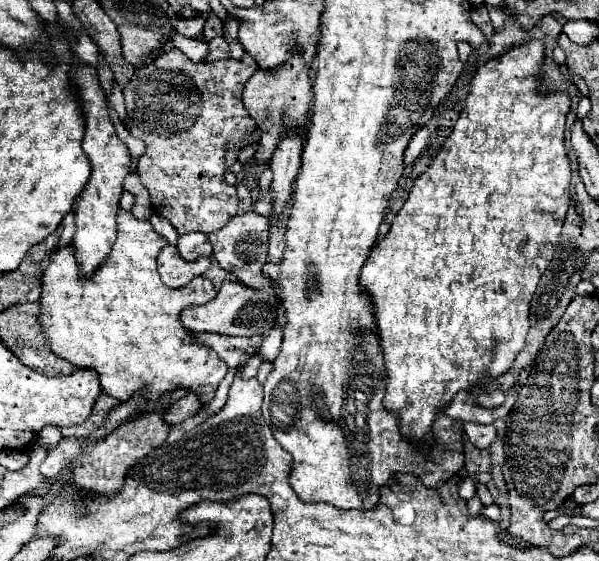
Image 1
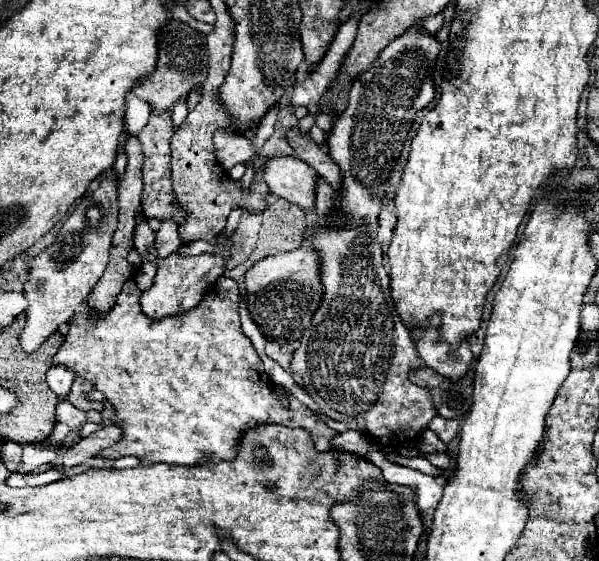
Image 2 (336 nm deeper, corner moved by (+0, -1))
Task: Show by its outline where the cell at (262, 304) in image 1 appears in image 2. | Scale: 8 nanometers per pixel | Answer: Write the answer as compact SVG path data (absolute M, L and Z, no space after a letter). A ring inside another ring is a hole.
M302 246L288 254L268 256L256 262L244 278L244 284L248 286L248 312L264 338L278 344L298 340L310 326L316 304L320 304L320 296L324 292L316 272L316 252Z

